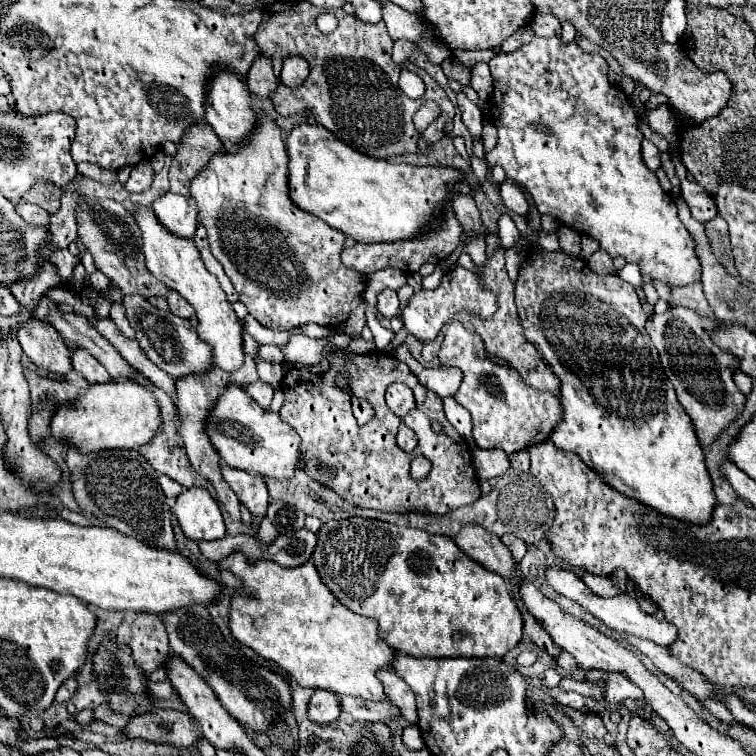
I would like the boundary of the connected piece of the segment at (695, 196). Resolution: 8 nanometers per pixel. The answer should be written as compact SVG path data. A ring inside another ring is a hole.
M673 157L672 161L680 179L680 189L681 193L683 193L683 199L687 203L687 207L691 209L691 215L697 221L701 221L701 223L711 221L713 217L717 217L717 207L715 207L715 201L713 201L711 193L705 191L699 183L687 181L686 175L683 174L685 166L678 157Z

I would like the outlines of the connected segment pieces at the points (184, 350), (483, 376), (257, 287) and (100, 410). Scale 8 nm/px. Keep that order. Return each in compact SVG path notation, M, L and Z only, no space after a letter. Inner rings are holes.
M127 295L127 297L123 297L123 303L127 309L127 319L129 319L131 327L139 333L137 341L139 341L141 349L165 373L179 379L179 377L187 377L187 375L207 373L213 369L211 345L201 343L201 339L189 319L177 317L175 313L165 313L165 311L153 307L151 303L147 303L147 299L141 295Z
M459 321L447 325L439 361L441 365L463 371L463 381L455 393L455 401L471 413L473 439L479 447L491 449L501 445L507 453L515 453L549 439L553 427L557 427L561 421L563 413L559 397L545 391L535 391L533 387L525 385L517 371L495 371L497 365L487 357L483 339L475 331L467 331Z
M259 113L259 127L255 133L237 147L235 153L227 151L215 155L209 165L191 181L191 193L197 203L201 223L207 229L209 247L213 257L223 265L227 277L247 305L249 313L267 329L287 331L305 323L323 327L339 327L349 313L359 307L365 287L365 275L351 271L341 263L345 235L335 231L319 217L295 209L287 189L287 151L281 129L267 113Z
M115 381L103 385L91 385L83 397L63 405L51 419L51 433L57 439L65 439L81 451L101 449L133 449L141 447L155 437L163 419L157 397L139 383Z

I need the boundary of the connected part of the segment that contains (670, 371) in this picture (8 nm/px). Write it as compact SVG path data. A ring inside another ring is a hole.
M671 307L663 315L655 313L647 319L647 333L659 351L667 377L675 385L679 403L693 419L703 447L717 441L719 433L731 425L745 407L745 395L733 383L733 373L739 369L739 359L735 359L731 351L719 351L719 347L715 347L711 341L713 331L715 323L711 319L685 307Z

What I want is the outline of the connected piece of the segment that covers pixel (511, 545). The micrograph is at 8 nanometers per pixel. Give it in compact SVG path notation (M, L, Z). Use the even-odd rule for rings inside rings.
M505 535L505 537L503 537L503 543L505 543L505 545L507 545L507 549L511 551L511 555L513 555L515 563L519 563L519 561L523 559L525 551L527 551L527 543L525 543L523 539L515 537L515 535Z

